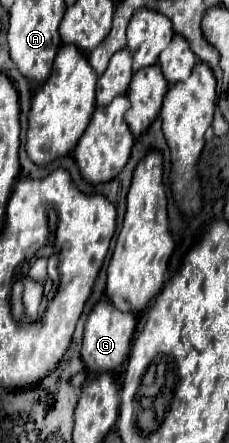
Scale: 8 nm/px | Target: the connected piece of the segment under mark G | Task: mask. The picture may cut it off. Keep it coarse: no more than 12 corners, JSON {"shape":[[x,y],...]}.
{"shape":[[104,296],[88,314],[82,360],[90,372],[124,362],[136,326]]}

